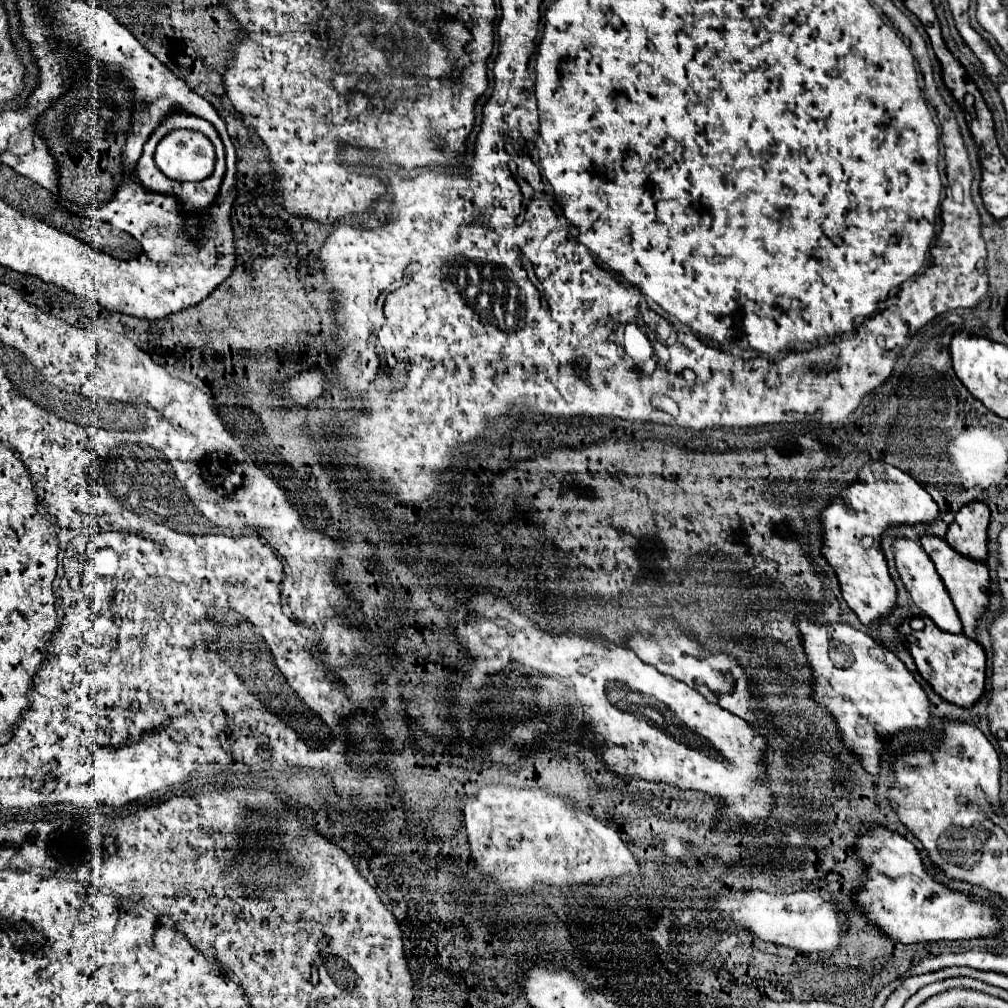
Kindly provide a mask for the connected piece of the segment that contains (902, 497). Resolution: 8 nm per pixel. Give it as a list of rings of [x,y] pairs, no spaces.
[[[864,465],[858,483],[850,485],[850,489],[846,489],[840,499],[834,499],[824,509],[824,513],[820,515],[824,523],[822,555],[834,567],[842,587],[842,597],[848,603],[848,607],[858,615],[862,625],[876,631],[880,619],[886,619],[894,613],[898,589],[888,573],[888,563],[882,549],[878,545],[862,549],[860,539],[872,537],[880,541],[886,529],[890,527],[934,523],[938,517],[940,509],[932,501],[930,493],[922,489],[908,473],[892,465],[886,465],[886,477],[876,477],[868,469],[868,465]]]

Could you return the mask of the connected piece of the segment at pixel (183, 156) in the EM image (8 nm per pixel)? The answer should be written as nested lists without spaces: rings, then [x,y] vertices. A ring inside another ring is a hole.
[[[178,129],[168,133],[156,147],[158,169],[174,181],[200,181],[214,171],[214,147],[206,135]]]

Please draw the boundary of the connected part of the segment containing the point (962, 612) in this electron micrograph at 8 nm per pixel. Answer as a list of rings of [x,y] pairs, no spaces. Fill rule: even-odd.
[[[924,535],[922,547],[930,555],[930,559],[934,561],[936,571],[940,573],[940,577],[942,577],[942,581],[944,581],[944,585],[946,585],[952,601],[954,601],[954,607],[958,609],[958,615],[960,615],[962,625],[964,625],[964,635],[970,639],[976,639],[978,621],[984,617],[984,613],[988,611],[988,605],[990,605],[990,591],[988,591],[990,589],[990,569],[980,561],[974,561],[974,559],[960,555],[946,541],[942,541],[938,537]]]

